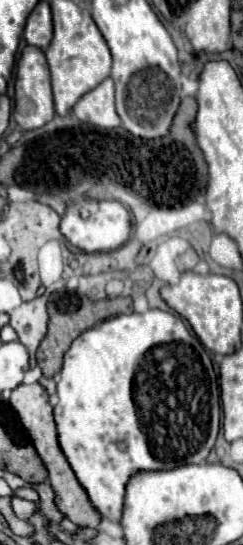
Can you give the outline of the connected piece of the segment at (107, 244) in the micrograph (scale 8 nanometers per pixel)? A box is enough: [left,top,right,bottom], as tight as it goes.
[61,194,131,252]

